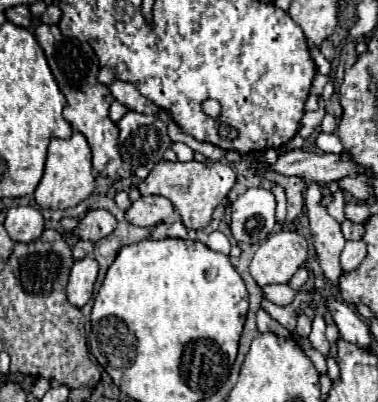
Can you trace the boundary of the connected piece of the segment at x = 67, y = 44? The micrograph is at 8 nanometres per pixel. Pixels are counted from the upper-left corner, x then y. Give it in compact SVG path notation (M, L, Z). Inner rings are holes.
M40 24L36 28L36 40L42 46L48 66L54 74L54 80L58 82L62 94L66 96L64 106L64 120L70 122L70 126L78 132L82 132L92 148L94 158L94 170L108 178L130 178L132 166L124 164L120 150L118 150L118 124L110 120L108 108L112 104L112 94L108 92L108 86L98 82L98 70L100 62L96 60L96 52L88 42L80 42L76 38L62 36L60 28L56 24Z

